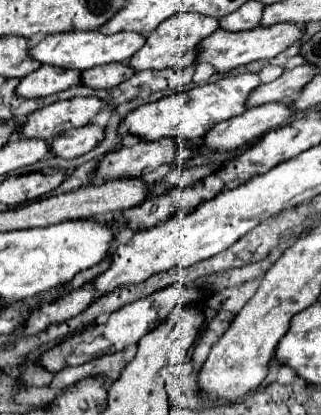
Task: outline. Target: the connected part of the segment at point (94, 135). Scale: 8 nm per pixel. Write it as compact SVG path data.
M97 125L77 127L55 137L49 143L49 153L63 159L75 159L95 149L95 145L99 145L99 139L103 139L103 127Z

